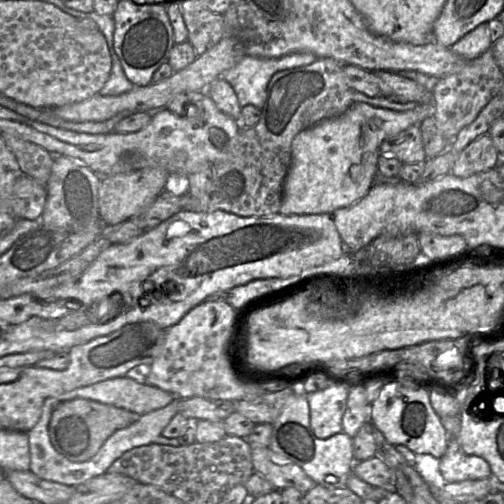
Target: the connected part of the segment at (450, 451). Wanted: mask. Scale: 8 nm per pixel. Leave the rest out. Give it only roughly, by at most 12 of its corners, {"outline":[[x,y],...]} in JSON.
{"outline":[[449,435],[439,459],[446,483],[492,476],[489,464],[467,455]]}

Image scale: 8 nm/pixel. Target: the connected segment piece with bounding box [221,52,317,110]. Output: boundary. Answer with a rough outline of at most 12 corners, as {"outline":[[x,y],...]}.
{"outline":[[309,52],[280,58],[245,55],[221,78],[239,105],[262,109],[274,74],[316,60]]}

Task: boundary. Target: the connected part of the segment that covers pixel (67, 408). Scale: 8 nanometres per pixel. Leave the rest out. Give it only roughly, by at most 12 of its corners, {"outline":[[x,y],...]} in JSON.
{"outline":[[89,399],[60,403],[54,448],[73,462],[97,454],[137,415]]}

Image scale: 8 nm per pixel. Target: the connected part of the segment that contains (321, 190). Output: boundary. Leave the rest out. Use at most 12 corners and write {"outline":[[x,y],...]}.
{"outline":[[359,102],[292,141],[279,213],[323,214],[375,184],[381,143],[433,116]]}

